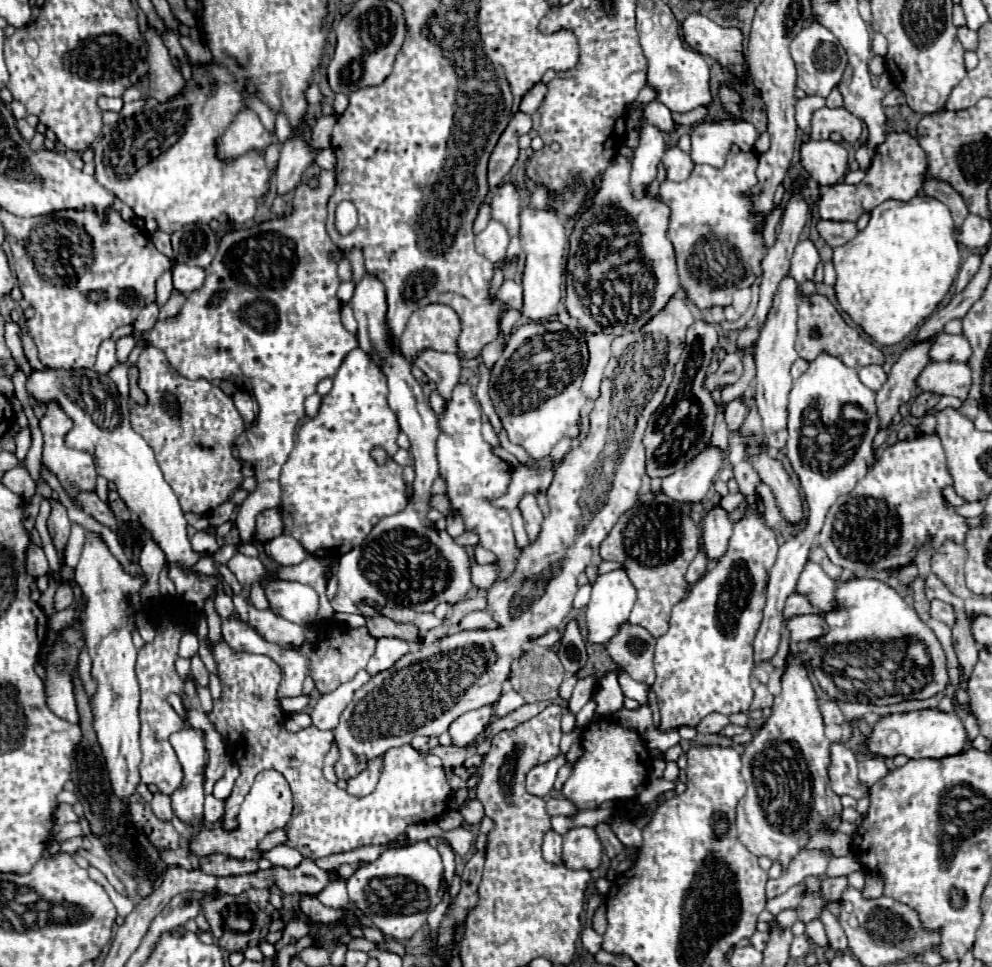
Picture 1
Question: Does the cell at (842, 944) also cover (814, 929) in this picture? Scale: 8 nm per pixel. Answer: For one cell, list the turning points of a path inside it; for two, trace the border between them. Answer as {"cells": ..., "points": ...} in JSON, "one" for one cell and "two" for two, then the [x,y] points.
{"cells":"two","points":[[819,918],[821,919],[825,927],[825,932],[827,934],[827,938],[829,941],[829,949]]}

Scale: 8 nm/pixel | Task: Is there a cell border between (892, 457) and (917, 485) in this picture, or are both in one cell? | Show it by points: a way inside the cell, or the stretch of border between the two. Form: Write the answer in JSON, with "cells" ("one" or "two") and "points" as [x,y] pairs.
{"cells":"one","points":[[916,461]]}

